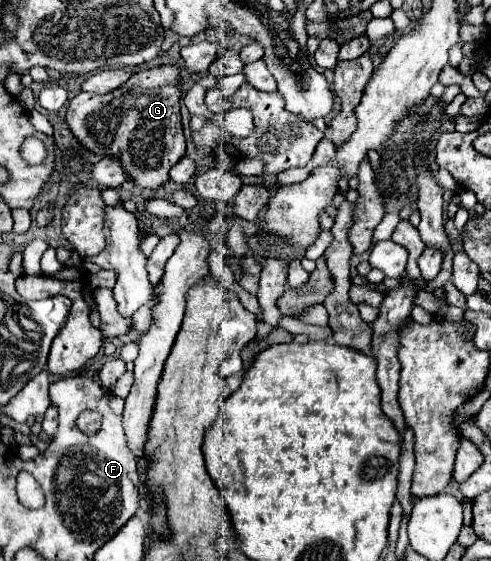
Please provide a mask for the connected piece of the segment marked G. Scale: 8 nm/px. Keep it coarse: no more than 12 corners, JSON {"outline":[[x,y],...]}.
{"outline":[[179,68],[79,92],[65,120],[97,156],[157,190],[185,156]]}

